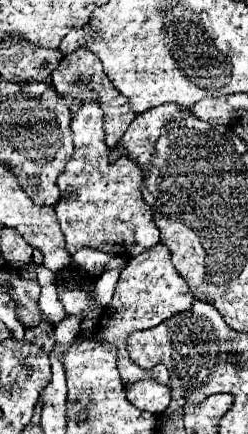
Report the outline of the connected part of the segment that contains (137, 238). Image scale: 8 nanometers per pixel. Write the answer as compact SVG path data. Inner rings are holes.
M98 101L80 105L72 119L72 133L74 153L58 179L62 197L54 207L66 237L66 251L74 255L74 249L92 247L122 257L134 257L156 245L160 241L158 227L140 193L142 171L126 157L118 159L118 163L108 161L110 149L104 143L102 109L98 107Z

